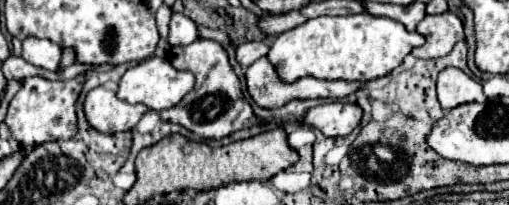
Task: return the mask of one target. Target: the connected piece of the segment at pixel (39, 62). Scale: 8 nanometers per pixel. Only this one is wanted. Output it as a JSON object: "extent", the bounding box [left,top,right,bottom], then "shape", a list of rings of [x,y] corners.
{"extent":[22,37,62,71],"shape":[[[28,37],[28,45],[26,45],[26,41],[22,45],[22,57],[36,67],[56,71],[62,61],[62,47],[48,39]]]}

